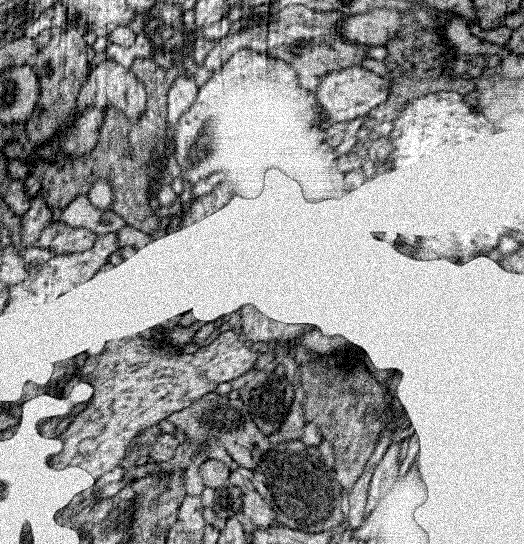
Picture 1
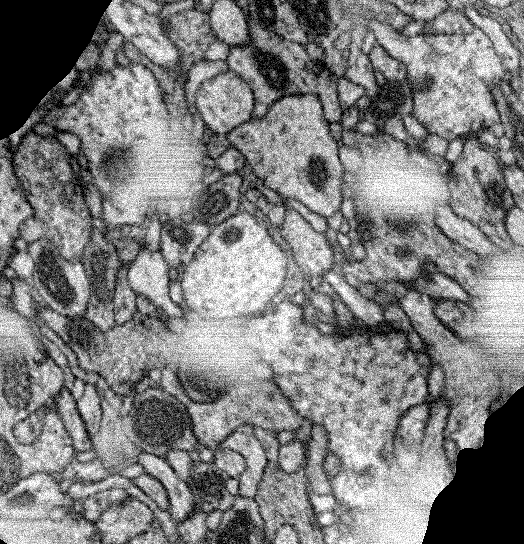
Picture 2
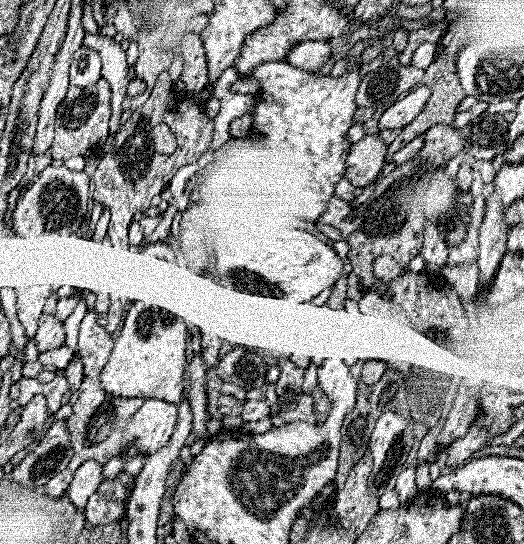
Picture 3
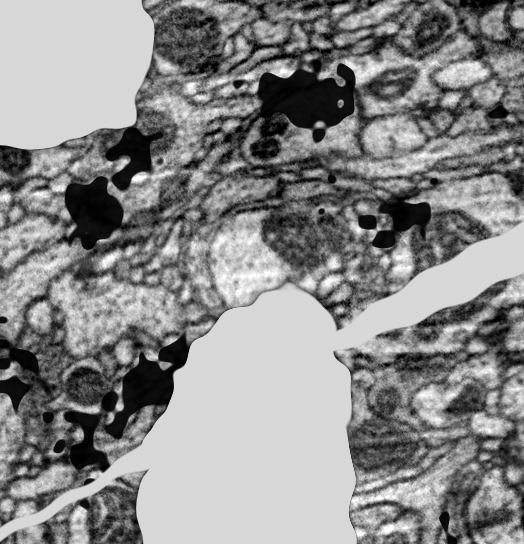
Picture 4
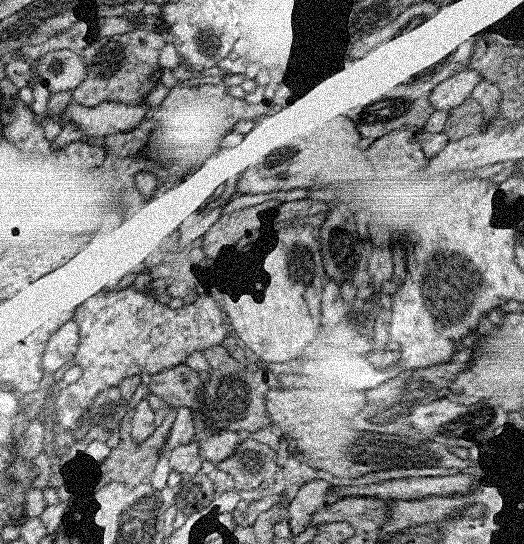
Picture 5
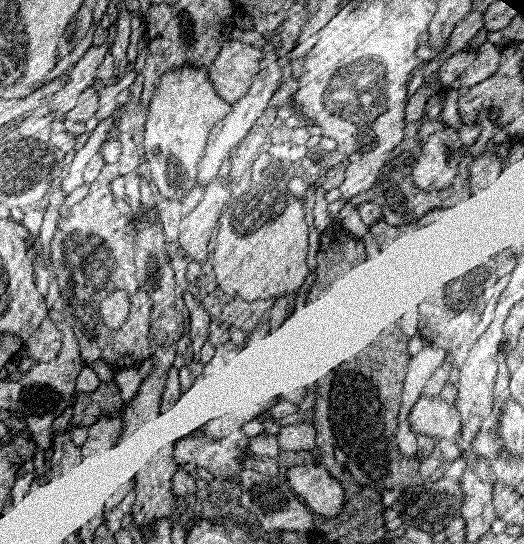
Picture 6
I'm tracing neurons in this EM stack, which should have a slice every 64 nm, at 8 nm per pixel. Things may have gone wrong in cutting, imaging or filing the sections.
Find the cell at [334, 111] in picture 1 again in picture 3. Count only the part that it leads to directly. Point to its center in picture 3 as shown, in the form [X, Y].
[151, 426]

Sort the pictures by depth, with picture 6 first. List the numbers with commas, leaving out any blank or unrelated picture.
6, 4, 3, 5, 2, 1

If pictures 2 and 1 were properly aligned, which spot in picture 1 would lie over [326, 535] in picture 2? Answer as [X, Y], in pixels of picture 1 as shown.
[99, 507]

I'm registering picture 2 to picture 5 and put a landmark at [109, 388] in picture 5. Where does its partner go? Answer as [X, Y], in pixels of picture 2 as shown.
[340, 448]

